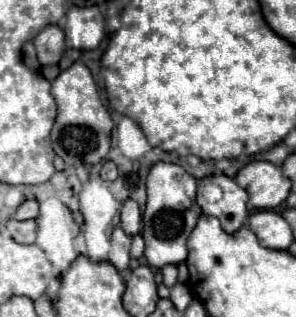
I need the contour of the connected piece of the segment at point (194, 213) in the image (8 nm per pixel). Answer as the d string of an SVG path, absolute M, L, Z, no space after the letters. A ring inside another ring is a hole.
M155 163L147 175L147 207L143 213L145 259L151 267L161 269L167 263L183 263L187 259L187 239L193 233L199 215L203 213L195 201L197 179L181 165Z

